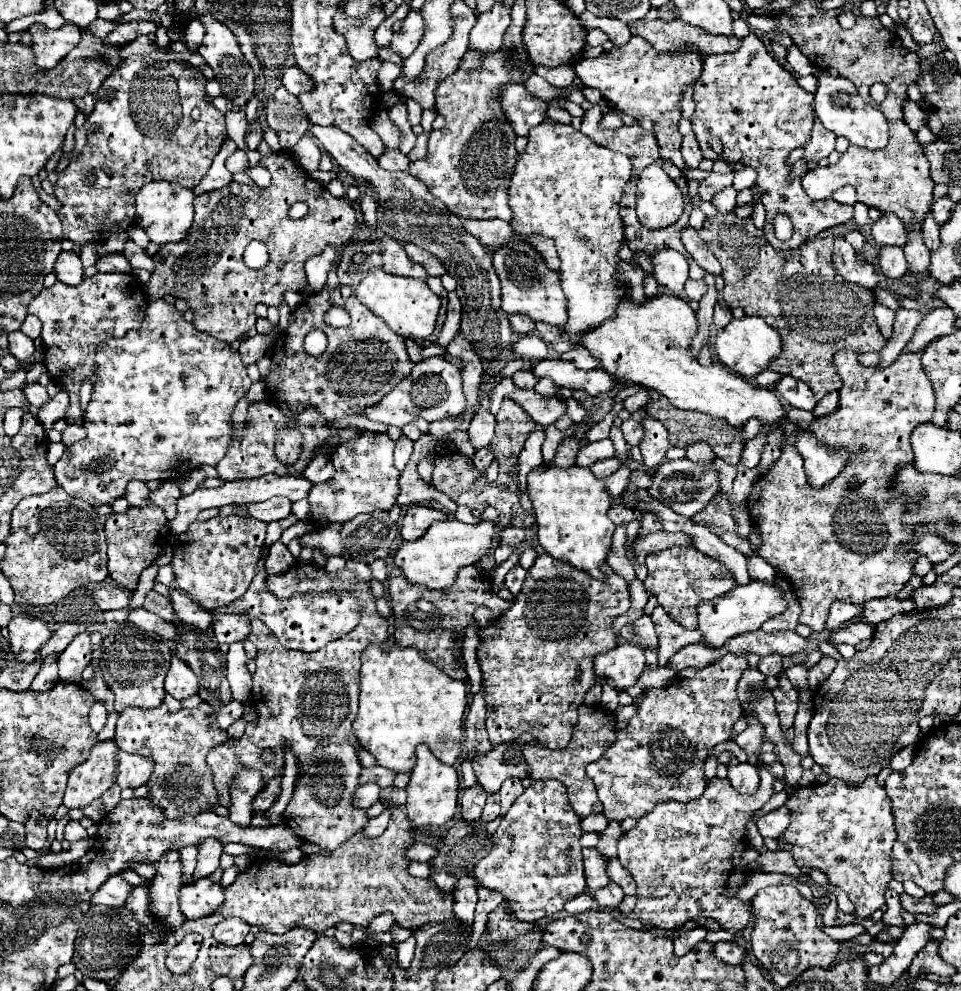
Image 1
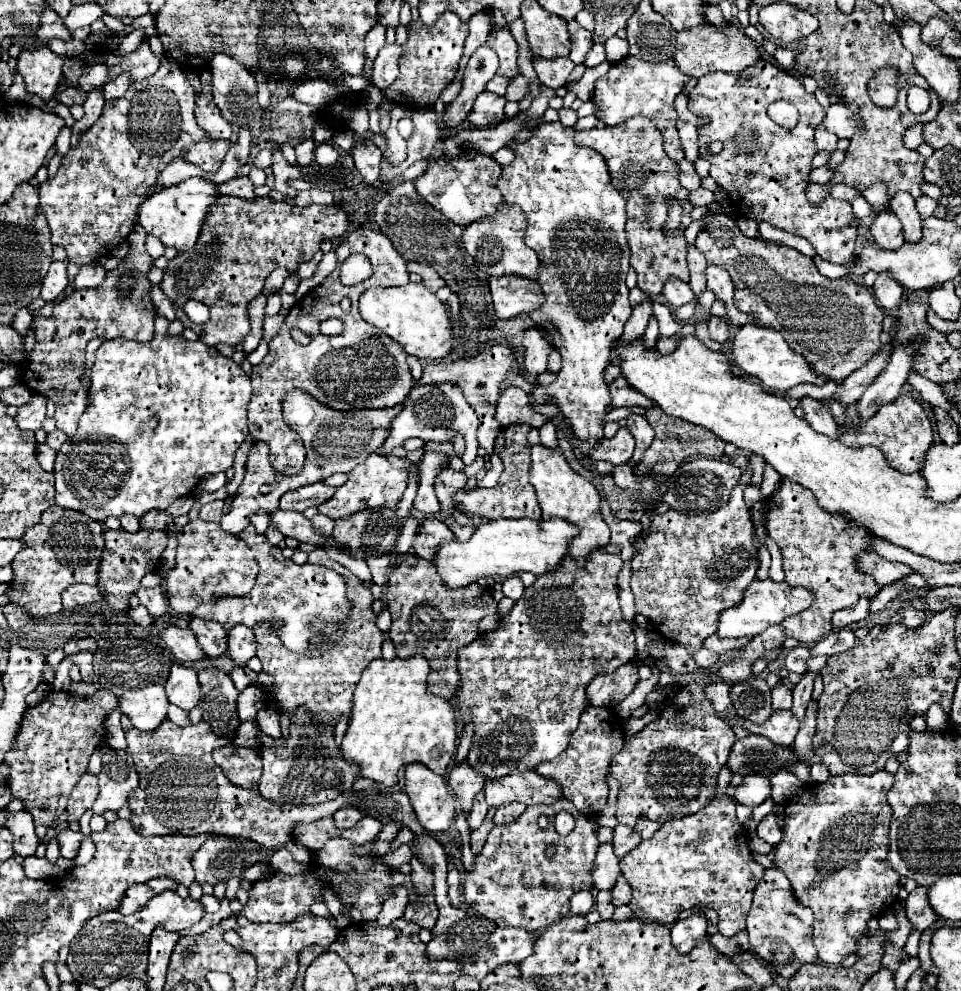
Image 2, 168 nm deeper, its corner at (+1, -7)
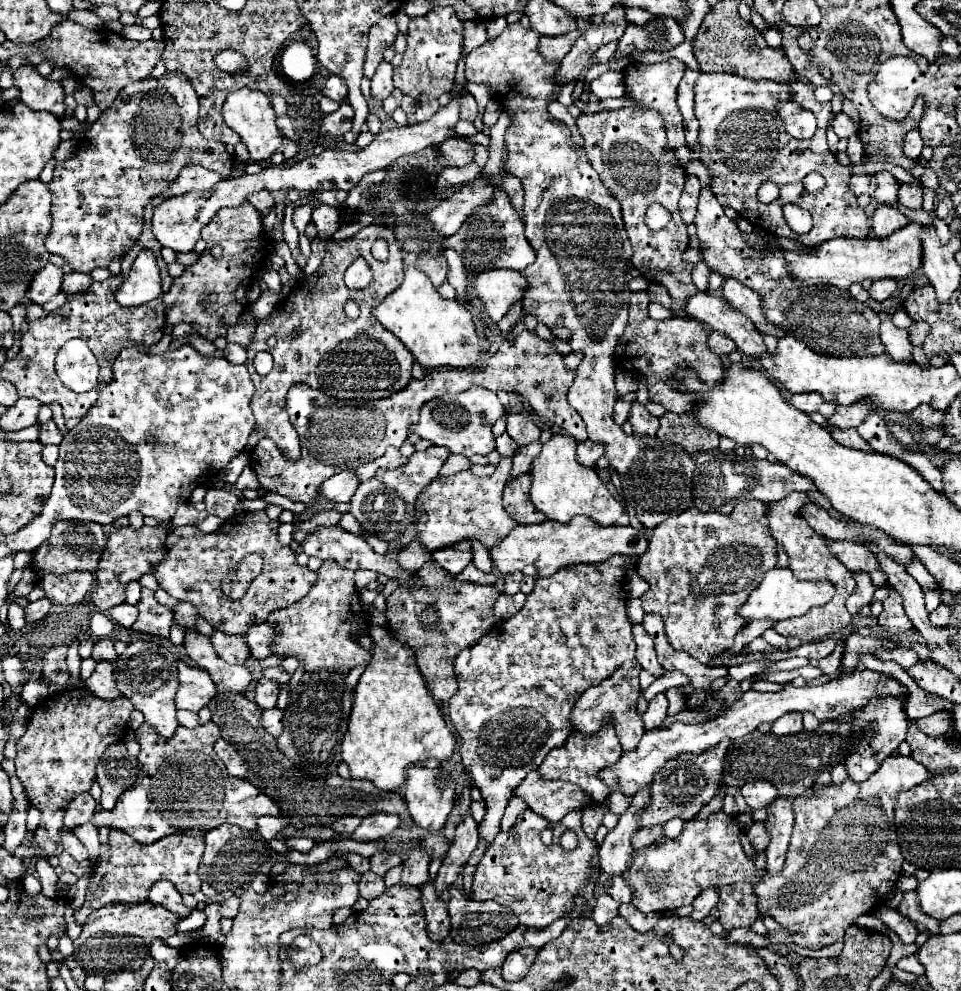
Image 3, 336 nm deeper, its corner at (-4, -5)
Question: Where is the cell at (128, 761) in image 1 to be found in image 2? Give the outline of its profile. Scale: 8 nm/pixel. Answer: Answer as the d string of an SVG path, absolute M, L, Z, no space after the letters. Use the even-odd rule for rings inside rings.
M108 748L108 752L102 756L98 786L100 794L92 808L94 814L102 814L106 810L118 812L122 806L126 806L126 796L138 788L138 772L124 750Z

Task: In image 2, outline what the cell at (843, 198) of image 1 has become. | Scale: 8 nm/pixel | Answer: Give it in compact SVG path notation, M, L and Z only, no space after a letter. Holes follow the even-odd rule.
M834 184L832 190L830 190L830 194L834 198L842 198L842 200L848 200L848 202L852 202L854 198L860 196L860 192L854 186L848 186L848 184Z

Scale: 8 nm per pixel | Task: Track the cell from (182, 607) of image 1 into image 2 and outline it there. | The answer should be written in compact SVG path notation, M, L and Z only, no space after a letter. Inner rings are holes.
M192 618L190 620L190 630L196 634L200 646L204 648L204 652L212 658L216 656L224 656L226 648L228 648L228 632L212 620L202 620L202 618Z

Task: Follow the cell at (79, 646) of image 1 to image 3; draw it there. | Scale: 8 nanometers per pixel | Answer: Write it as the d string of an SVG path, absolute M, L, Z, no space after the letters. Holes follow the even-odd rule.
M103 660L97 662L93 674L85 680L85 688L103 700L113 700L113 698L121 696L121 692L117 690L117 686L113 682L113 666L111 666L111 662L103 662Z

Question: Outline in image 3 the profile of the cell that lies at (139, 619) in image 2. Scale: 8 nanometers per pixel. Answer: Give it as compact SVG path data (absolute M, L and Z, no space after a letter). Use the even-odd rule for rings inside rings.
M121 604L121 606L115 606L109 610L109 616L111 620L115 620L117 624L125 626L125 628L131 628L135 624L135 618L139 616L139 610L135 610L135 606L131 604Z

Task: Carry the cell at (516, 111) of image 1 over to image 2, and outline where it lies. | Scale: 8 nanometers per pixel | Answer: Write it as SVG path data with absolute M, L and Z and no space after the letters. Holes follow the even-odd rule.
M482 92L474 100L472 112L468 114L468 122L474 128L484 128L494 122L500 122L502 114L504 114L504 104L506 104L506 98L496 96L492 92Z

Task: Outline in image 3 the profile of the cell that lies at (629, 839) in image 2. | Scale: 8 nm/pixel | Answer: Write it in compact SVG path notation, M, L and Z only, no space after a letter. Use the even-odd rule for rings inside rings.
M651 826L651 828L639 828L633 838L631 844L633 848L645 848L655 844L659 838L663 838L663 826Z

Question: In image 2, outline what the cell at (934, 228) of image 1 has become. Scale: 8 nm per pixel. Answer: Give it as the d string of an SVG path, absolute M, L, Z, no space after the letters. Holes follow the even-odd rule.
M922 194L920 198L916 198L916 208L918 208L918 212L920 212L920 218L922 218L922 220L930 218L936 206L938 206L938 202L936 202L934 198L926 196L926 194Z

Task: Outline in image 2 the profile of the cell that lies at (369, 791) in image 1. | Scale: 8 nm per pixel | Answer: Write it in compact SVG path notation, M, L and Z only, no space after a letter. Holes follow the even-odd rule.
M340 808L334 814L334 824L336 824L336 828L346 830L346 828L352 828L360 818L362 818L360 810L356 810L356 808Z

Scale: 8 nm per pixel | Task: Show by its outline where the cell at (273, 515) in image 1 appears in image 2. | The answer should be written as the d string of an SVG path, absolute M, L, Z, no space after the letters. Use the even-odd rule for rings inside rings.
M276 510L272 512L272 518L270 518L270 524L272 526L278 526L278 530L288 536L288 538L294 538L302 544L312 544L316 548L326 548L326 546L332 546L336 548L338 552L348 552L348 546L336 542L332 536L324 536L322 532L318 532L308 518L304 518L302 514L298 512L284 512L284 510Z

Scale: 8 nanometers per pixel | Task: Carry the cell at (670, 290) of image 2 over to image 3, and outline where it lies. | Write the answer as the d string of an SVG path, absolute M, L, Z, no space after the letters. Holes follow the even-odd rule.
M697 292L687 300L685 312L689 318L695 318L699 322L709 324L715 330L725 332L747 356L761 356L763 352L767 352L763 338L759 330L753 326L753 322L739 314L735 308L731 308L719 296L713 296L709 292Z

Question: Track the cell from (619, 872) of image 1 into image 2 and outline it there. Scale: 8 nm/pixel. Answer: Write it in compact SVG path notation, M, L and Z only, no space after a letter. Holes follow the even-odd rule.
M620 876L618 882L616 882L616 886L612 888L612 904L616 904L616 906L628 904L628 902L630 902L630 896L632 896L630 884L626 882L624 876Z

